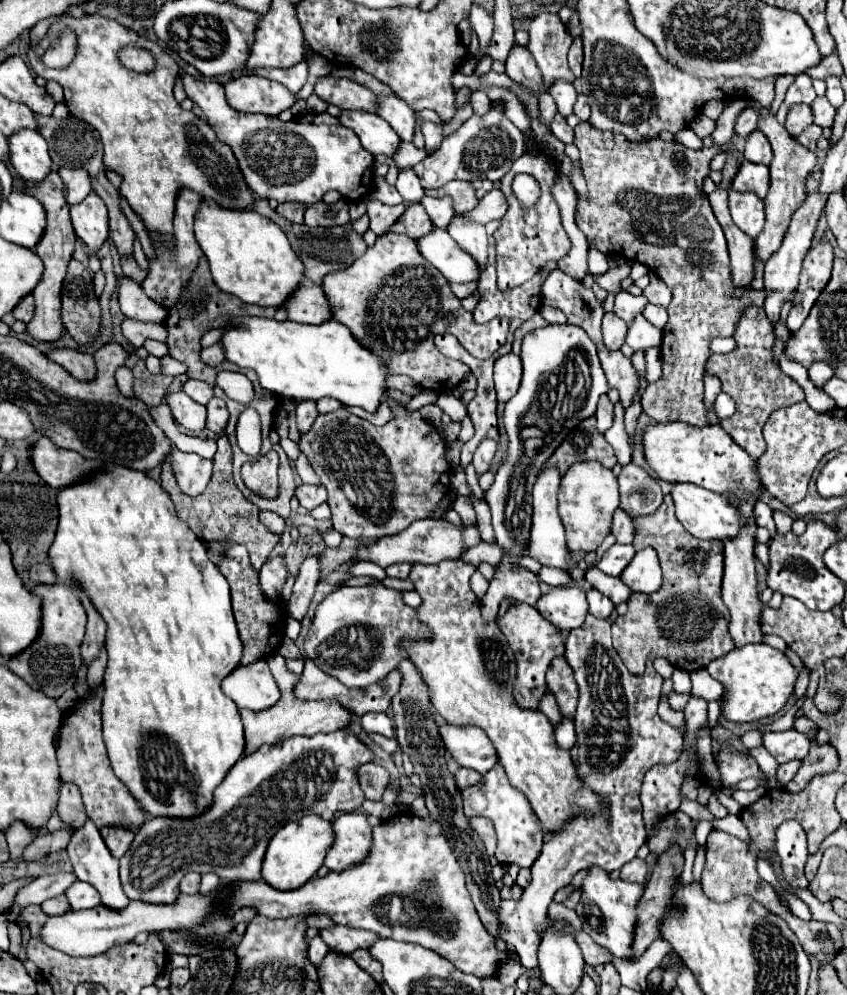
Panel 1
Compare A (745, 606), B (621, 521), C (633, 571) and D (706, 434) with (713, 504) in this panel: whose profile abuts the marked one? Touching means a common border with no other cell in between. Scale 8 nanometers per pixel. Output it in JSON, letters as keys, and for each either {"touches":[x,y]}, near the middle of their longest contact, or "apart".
{"A":{"touches":[745,526]},"B":"apart","C":"apart","D":{"touches":[703,488]}}

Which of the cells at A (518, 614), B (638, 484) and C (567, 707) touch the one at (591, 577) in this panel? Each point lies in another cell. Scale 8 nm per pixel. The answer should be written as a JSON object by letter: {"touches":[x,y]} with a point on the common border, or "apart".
{"A":"apart","B":"apart","C":"apart"}

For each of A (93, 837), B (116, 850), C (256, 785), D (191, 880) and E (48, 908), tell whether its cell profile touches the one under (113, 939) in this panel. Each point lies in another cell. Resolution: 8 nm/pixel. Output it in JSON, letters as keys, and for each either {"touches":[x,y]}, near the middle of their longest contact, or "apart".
{"A":{"touches":[114,910]},"B":"apart","C":{"touches":[157,903]},"D":{"touches":[188,894]},"E":{"touches":[58,914]}}

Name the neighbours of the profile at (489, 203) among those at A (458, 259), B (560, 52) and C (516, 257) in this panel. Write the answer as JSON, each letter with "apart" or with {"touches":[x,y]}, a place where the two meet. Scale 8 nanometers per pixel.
{"A":"apart","B":"apart","C":{"touches":[506,200]}}

